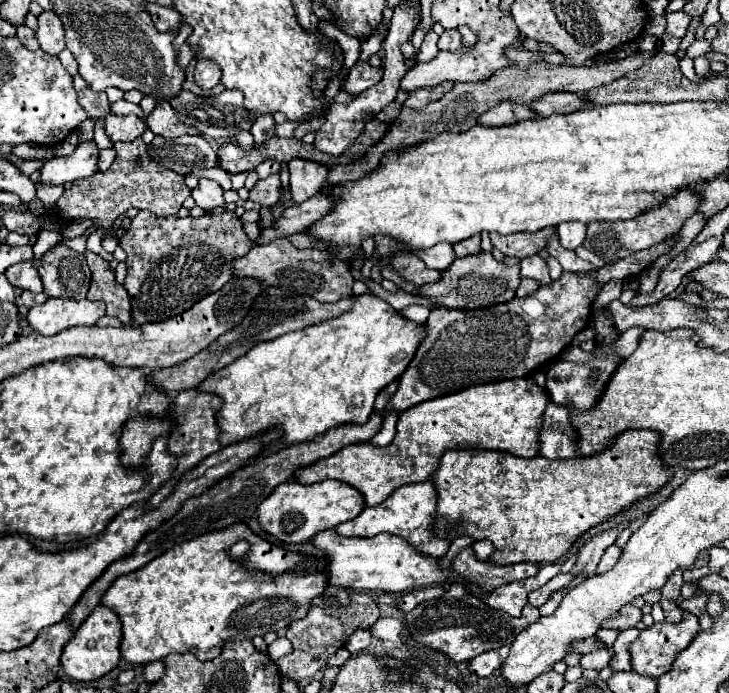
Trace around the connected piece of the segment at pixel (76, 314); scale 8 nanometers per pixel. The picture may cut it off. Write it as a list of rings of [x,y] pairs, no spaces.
[[[48,299],[44,305],[32,307],[26,319],[32,331],[56,335],[70,327],[92,327],[104,315],[104,309],[106,305],[102,301]]]

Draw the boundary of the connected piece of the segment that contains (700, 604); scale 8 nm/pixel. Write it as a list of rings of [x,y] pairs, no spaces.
[[[696,595],[692,599],[682,601],[682,609],[692,611],[696,617],[700,617],[704,613],[704,609],[706,609],[706,603],[708,603],[708,597],[706,595]]]

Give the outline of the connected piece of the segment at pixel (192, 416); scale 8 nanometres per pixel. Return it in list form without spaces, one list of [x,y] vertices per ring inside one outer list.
[[[186,389],[186,391],[180,391],[178,397],[174,399],[174,419],[176,419],[176,425],[170,433],[170,439],[168,439],[168,451],[172,455],[176,455],[178,459],[178,475],[184,475],[186,471],[194,469],[200,461],[204,461],[208,455],[216,453],[220,449],[220,427],[218,427],[218,421],[216,421],[216,411],[220,409],[222,401],[220,397],[214,397],[210,393],[198,393],[196,389]]]

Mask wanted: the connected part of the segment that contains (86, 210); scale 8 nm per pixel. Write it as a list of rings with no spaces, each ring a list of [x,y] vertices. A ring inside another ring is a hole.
[[[142,139],[130,141],[130,143],[116,143],[118,155],[112,163],[112,167],[104,173],[94,173],[88,179],[76,181],[78,185],[72,185],[64,191],[64,195],[58,199],[56,207],[51,211],[56,219],[88,219],[94,217],[100,221],[104,229],[110,229],[114,219],[124,215],[130,207],[152,211],[156,217],[168,217],[178,215],[184,199],[190,195],[190,189],[184,183],[184,177],[176,171],[164,169],[156,165],[148,153],[146,143]],[[86,197],[86,201],[84,201]],[[58,211],[58,213],[56,213]]]

